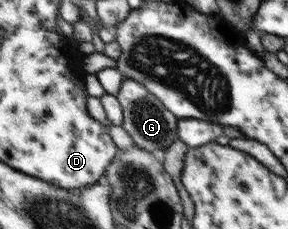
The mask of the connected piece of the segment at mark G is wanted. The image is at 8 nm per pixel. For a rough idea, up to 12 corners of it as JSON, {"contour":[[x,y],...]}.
{"contour":[[123,80],[115,95],[120,127],[148,152],[167,149],[177,117],[142,84]]}

